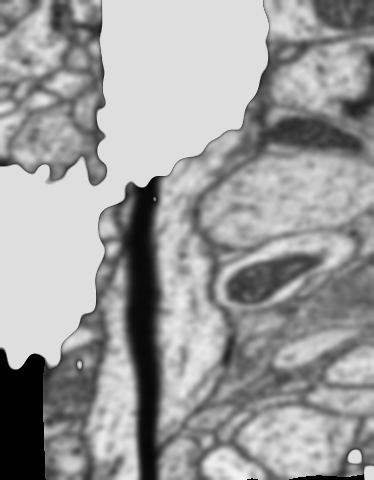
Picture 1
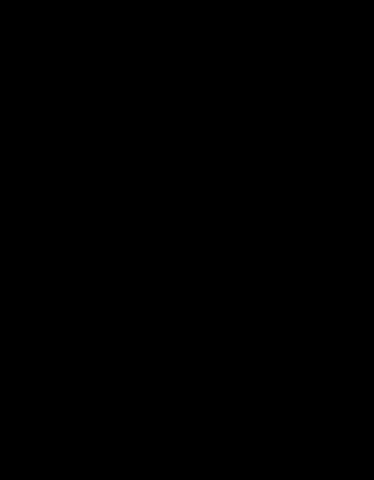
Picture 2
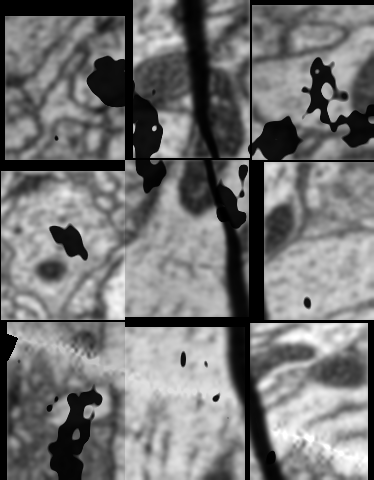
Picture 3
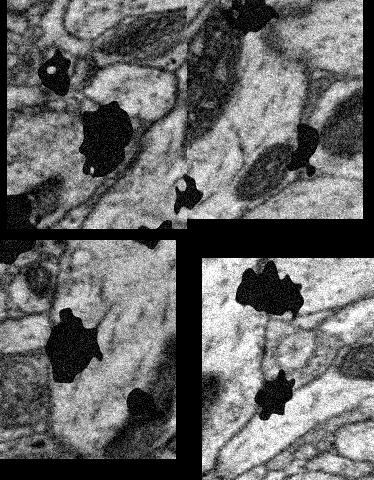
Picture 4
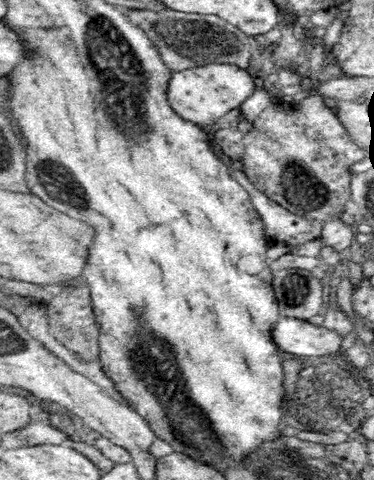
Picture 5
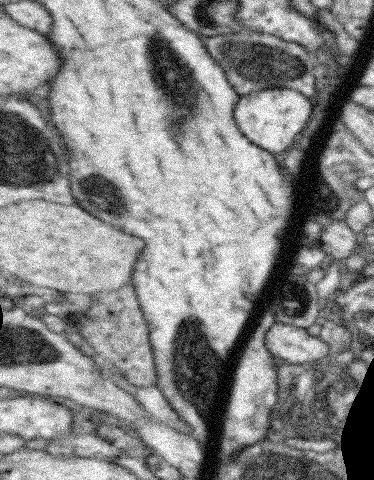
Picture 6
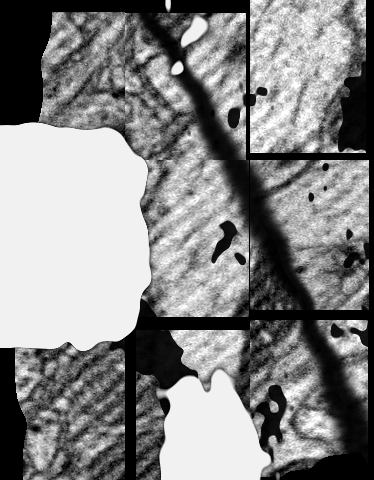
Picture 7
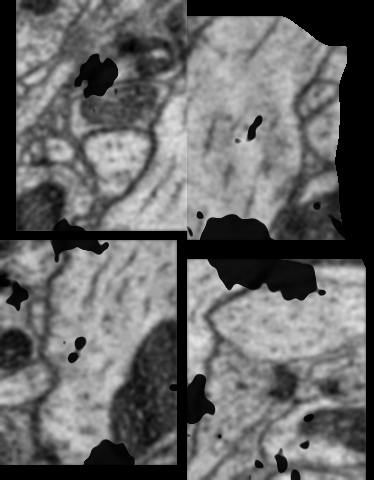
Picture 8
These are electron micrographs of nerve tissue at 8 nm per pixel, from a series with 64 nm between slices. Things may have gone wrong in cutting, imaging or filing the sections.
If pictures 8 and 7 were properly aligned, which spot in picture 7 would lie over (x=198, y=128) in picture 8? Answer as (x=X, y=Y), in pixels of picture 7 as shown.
(x=254, y=17)

